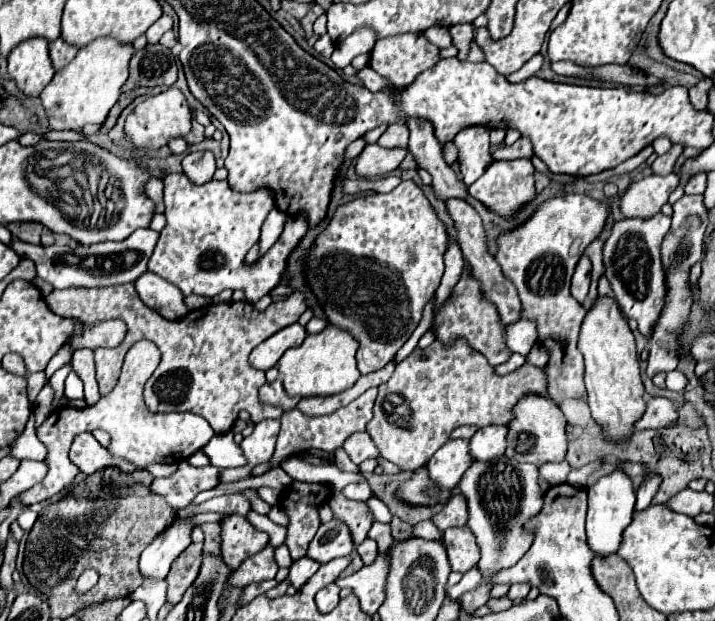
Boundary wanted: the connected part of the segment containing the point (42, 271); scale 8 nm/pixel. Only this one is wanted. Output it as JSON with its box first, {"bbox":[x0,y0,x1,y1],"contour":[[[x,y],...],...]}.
{"bbox":[9,229,159,289],"contour":[[[137,229],[129,239],[125,241],[105,241],[91,247],[77,247],[69,249],[67,245],[53,243],[51,247],[43,245],[31,245],[19,239],[11,239],[9,247],[19,257],[29,257],[37,265],[37,275],[51,283],[55,289],[67,289],[67,287],[107,287],[107,285],[119,285],[139,279],[147,271],[147,261],[153,253],[153,247],[159,239],[159,233],[153,229]]]}

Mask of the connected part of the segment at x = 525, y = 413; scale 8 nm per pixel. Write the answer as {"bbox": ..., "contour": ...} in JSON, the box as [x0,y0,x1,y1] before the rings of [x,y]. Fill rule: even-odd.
{"bbox":[505,395,567,467],"contour":[[[537,395],[521,399],[517,405],[517,419],[509,425],[509,435],[507,435],[507,451],[505,455],[521,461],[521,463],[533,463],[541,467],[543,463],[559,463],[565,459],[567,453],[567,435],[565,435],[565,425],[567,419],[561,413],[561,409],[549,401],[549,399],[535,399]]]}

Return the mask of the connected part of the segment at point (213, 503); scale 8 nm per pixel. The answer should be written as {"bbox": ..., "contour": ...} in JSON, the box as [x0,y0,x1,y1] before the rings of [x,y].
{"bbox":[177,494,251,515],"contour":[[[241,494],[223,495],[223,497],[213,497],[201,505],[189,505],[187,509],[177,511],[177,515],[193,515],[193,513],[239,513],[239,515],[247,515],[251,511],[249,501]]]}

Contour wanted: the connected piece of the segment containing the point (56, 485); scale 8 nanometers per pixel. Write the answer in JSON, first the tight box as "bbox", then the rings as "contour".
{"bbox":[21,341,215,505],"contour":[[[149,341],[135,343],[125,357],[119,383],[111,393],[101,397],[97,405],[85,407],[83,411],[70,406],[61,408],[58,410],[58,415],[53,413],[53,427],[38,427],[37,437],[49,449],[47,459],[45,459],[45,463],[49,465],[49,473],[39,485],[21,493],[21,503],[33,505],[33,503],[47,501],[47,499],[55,497],[57,493],[63,493],[65,489],[69,489],[71,483],[77,481],[81,471],[69,461],[67,453],[69,453],[69,445],[75,439],[75,435],[79,435],[83,431],[93,431],[97,427],[109,431],[113,437],[109,451],[115,457],[129,459],[137,467],[145,467],[151,463],[181,463],[181,461],[189,459],[195,451],[201,451],[209,443],[209,439],[215,435],[215,431],[201,415],[195,415],[195,413],[151,413],[147,409],[147,405],[143,401],[144,385],[147,383],[147,379],[153,375],[153,371],[157,369],[159,359],[161,359],[161,353],[157,351],[155,343],[149,343]]]}

